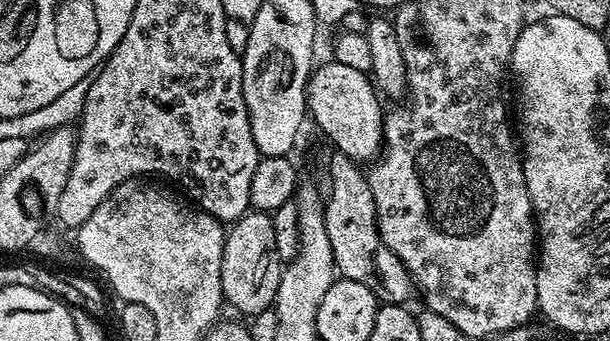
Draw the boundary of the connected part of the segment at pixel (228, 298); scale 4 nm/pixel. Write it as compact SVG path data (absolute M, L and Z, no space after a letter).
M247 211L238 220L228 225L225 233L225 245L221 255L221 295L224 303L229 304L237 312L242 312L245 318L251 318L263 310L273 307L273 300L279 290L279 278L283 261L277 254L275 246L275 226L273 217L268 212Z

